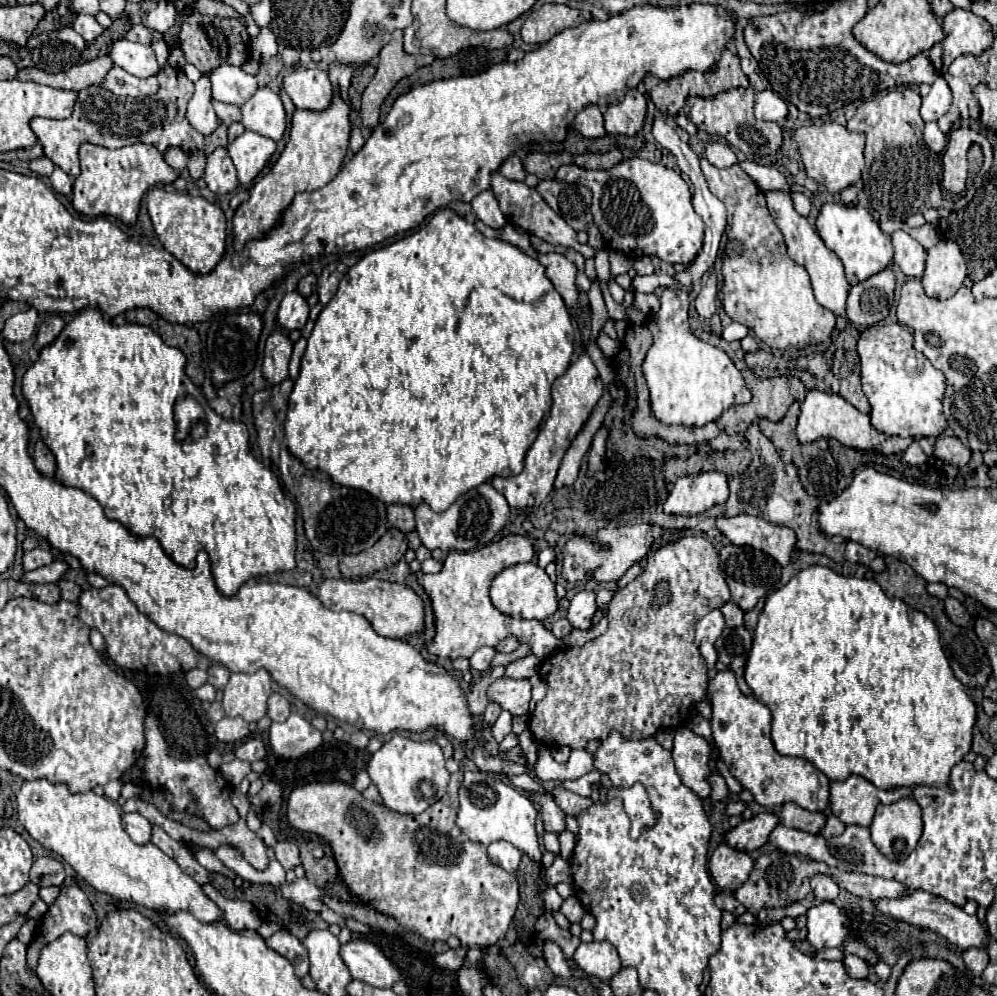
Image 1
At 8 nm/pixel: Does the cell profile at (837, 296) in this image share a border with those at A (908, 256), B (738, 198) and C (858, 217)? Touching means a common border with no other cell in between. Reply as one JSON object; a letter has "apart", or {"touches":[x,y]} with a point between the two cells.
{"A":"apart","B":{"touches":[795,260]},"C":{"touches":[834,254]}}

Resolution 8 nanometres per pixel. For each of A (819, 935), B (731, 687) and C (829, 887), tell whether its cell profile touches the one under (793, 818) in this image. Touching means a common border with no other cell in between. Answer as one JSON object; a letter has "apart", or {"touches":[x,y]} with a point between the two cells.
{"A":"apart","B":{"touches":[802,807]},"C":"apart"}

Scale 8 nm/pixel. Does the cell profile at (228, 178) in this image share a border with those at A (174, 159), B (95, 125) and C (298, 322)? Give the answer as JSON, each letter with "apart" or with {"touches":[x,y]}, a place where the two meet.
{"A":"apart","B":{"touches":[215,148]},"C":"apart"}

